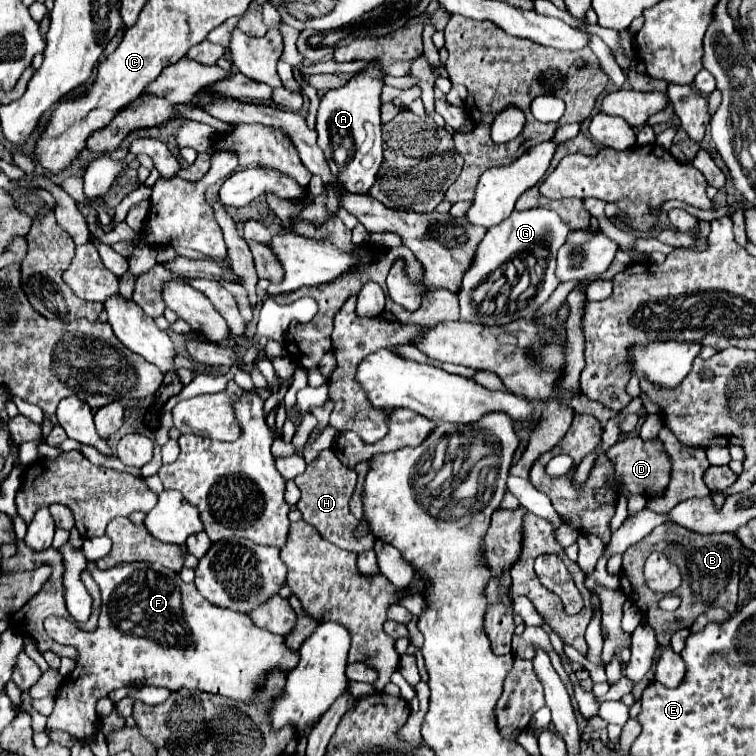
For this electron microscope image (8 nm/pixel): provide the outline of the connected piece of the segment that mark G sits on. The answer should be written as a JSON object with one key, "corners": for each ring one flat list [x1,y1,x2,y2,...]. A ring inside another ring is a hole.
{"corners":[[534,208,534,210,524,210,518,212,514,210,504,222,500,222,494,228,488,228,482,244,476,250,476,258,466,270,464,280,462,280,462,290,458,292,460,300,460,320,470,320,470,322,480,322,480,324,508,324,516,318,530,318,536,314,536,310,550,298,550,294,558,286,558,278,554,274,556,270,556,252,558,248,566,242,568,234,574,232,574,228,566,226,558,214,546,208],[500,268,502,274,520,274,520,278,514,278,508,282,508,296,506,296,506,306,502,310,494,310,490,316,482,316,472,300,472,292,496,270],[530,278,530,286,524,286,526,280]]}

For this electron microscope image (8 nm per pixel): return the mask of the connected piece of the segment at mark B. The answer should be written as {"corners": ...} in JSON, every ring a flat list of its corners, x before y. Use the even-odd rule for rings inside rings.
{"corners":[[666,522,666,524,658,526,658,528,654,528,644,540,632,544,626,550,624,562,622,562,620,586,622,586,624,594,638,604,646,624,650,628,654,628,658,644,660,646,668,646,670,644,670,636,676,630,690,628,694,624,694,620,702,612,706,612,708,608,720,606,720,608,724,608,730,614,736,612,738,580,740,580,740,568,738,568,740,550,744,550,744,548,740,546,736,536,732,536,732,534,698,534,698,532,686,530,684,526,678,526,674,522],[652,552,664,552,672,562,676,562,680,566,682,584,680,584,680,588,674,594,682,598,682,604,680,604,680,608,676,612,660,610,658,608,658,600,662,598,662,594,652,592,646,586,642,568,644,568,646,558]]}

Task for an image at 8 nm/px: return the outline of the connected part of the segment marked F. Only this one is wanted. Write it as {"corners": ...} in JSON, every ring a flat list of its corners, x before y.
{"corners":[[90,562,88,570,102,590,102,612,96,630,80,630,73,622,58,616,44,620,44,628,50,638,78,650,76,668,64,678,58,690,48,730,62,730,76,740,90,740,98,728,98,714,94,708,96,700,108,696,110,690,120,686,164,686,170,690,180,690,186,686,208,694,220,694,238,702,252,702,256,692,266,684,266,676,272,670,288,674,298,664,298,652,288,648,282,636,262,630,248,614,212,606,206,602,206,598,202,598,194,584,184,584,176,572,166,570,160,564,134,562,110,570,98,570,94,562]]}

